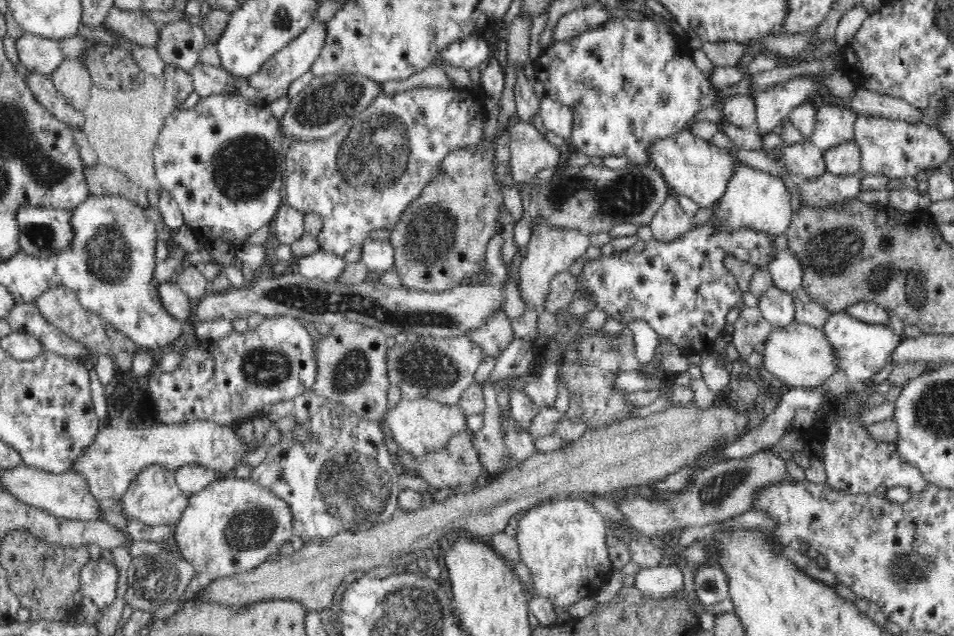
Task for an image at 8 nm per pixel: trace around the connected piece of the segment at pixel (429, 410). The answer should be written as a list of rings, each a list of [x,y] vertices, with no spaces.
[[[428,398],[401,399],[393,409],[387,411],[383,423],[399,449],[406,450],[413,458],[422,458],[422,456],[432,454],[434,451],[444,450],[444,447],[448,446],[448,441],[456,433],[469,432],[466,422],[467,414],[459,404],[448,405]]]

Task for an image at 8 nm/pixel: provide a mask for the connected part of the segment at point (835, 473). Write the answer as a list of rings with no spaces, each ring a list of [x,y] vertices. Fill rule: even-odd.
[[[847,310],[832,313],[822,330],[832,347],[833,355],[836,355],[837,372],[820,385],[826,394],[822,395],[823,401],[819,404],[819,410],[814,411],[816,419],[810,432],[804,433],[802,440],[806,444],[812,438],[816,438],[817,434],[820,442],[823,442],[822,461],[827,483],[836,490],[852,495],[874,493],[880,486],[906,486],[910,488],[911,494],[920,493],[927,485],[920,469],[904,462],[896,452],[896,445],[888,446],[888,442],[881,443],[874,439],[868,426],[864,426],[861,421],[862,412],[870,409],[865,401],[876,393],[873,392],[874,385],[871,384],[871,379],[884,368],[885,362],[896,352],[900,337],[896,336],[889,326],[875,326],[854,319]],[[851,399],[856,402],[856,413],[849,412],[853,408],[846,407]]]

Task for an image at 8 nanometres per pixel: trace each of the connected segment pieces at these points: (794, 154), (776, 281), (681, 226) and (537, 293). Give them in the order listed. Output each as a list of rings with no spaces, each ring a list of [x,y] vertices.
[[[808,139],[795,145],[785,145],[781,156],[792,172],[802,174],[804,178],[820,178],[828,173],[823,160],[824,151]]]
[[[790,249],[777,253],[764,267],[770,271],[774,286],[787,293],[796,291],[802,283],[802,265]]]
[[[671,192],[661,204],[649,226],[658,241],[673,241],[688,231],[692,223],[678,205],[674,193]]]
[[[540,225],[534,229],[526,254],[519,266],[518,289],[524,304],[537,313],[543,311],[546,297],[550,292],[551,280],[557,274],[573,269],[585,259],[586,250],[590,245],[589,236],[576,229],[558,229],[550,225]]]

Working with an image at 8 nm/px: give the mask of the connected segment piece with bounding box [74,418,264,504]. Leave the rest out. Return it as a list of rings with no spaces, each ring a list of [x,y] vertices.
[[[112,419],[108,424],[98,430],[95,434],[95,441],[84,454],[77,458],[76,468],[74,472],[82,472],[89,492],[103,503],[108,503],[114,499],[120,499],[126,492],[132,480],[142,469],[151,465],[164,466],[170,470],[176,470],[186,465],[201,465],[210,469],[214,469],[221,476],[232,476],[234,470],[242,464],[242,460],[252,451],[261,446],[262,440],[257,440],[253,434],[254,440],[244,441],[236,433],[235,426],[223,426],[212,421],[192,421],[192,422],[176,422],[172,426],[168,424],[158,424],[158,426],[148,426],[148,428],[128,428],[126,424],[122,424],[119,419]]]

